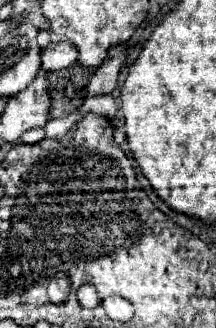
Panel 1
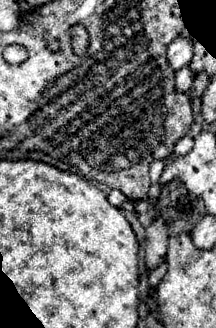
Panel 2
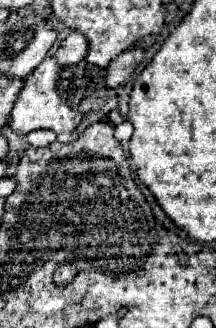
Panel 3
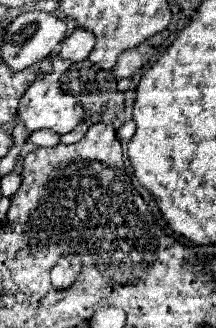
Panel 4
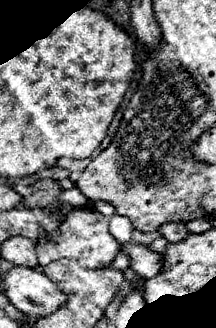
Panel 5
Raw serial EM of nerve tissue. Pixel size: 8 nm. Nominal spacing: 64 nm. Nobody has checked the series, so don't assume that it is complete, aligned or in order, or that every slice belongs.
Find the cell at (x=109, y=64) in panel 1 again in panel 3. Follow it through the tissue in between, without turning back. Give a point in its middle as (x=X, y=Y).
(x=123, y=66)

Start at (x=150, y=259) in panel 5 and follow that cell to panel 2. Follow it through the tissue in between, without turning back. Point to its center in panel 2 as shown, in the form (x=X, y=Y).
(x=215, y=96)

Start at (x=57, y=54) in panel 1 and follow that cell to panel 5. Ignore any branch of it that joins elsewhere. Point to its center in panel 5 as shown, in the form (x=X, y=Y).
(x=19, y=250)

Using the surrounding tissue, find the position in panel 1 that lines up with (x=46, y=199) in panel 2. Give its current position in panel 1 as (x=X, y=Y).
(x=179, y=171)

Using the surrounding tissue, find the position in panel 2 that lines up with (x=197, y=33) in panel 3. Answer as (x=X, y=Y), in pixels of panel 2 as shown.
(x=109, y=322)

